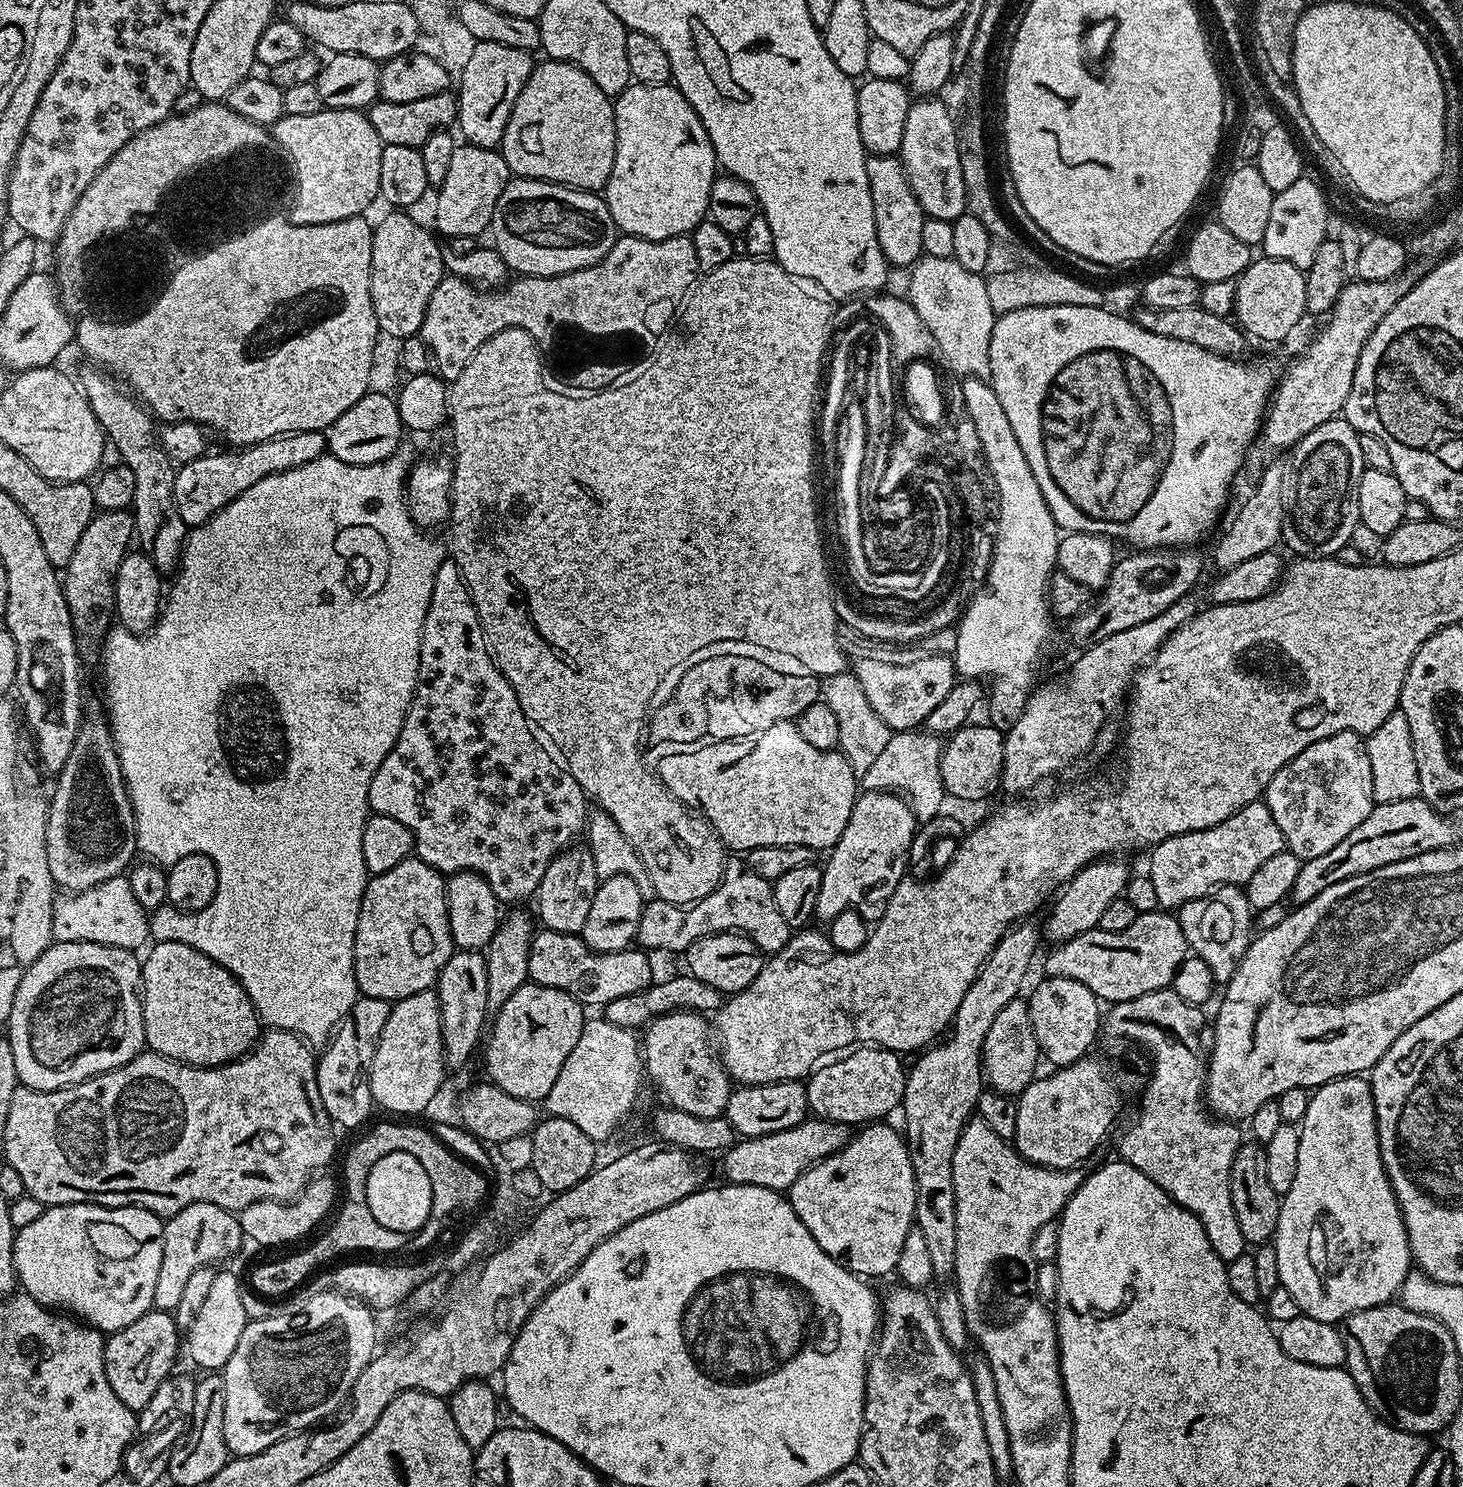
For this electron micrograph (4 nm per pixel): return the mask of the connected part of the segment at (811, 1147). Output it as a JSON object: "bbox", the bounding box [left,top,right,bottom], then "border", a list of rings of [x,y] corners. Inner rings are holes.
{"bbox":[723,1118,849,1193],"border":[[[819,1118],[806,1119],[798,1126],[790,1126],[790,1130],[778,1130],[778,1134],[740,1138],[723,1153],[723,1179],[729,1184],[762,1186],[783,1193],[807,1168],[832,1156],[849,1139],[849,1125]]]}

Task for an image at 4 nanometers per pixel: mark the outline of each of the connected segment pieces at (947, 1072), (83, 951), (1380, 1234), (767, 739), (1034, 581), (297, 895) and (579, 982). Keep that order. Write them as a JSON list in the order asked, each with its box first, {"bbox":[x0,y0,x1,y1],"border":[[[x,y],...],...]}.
[{"bbox":[903,922,1042,1282],"border":[[[1020,922],[1009,927],[1008,932],[994,946],[994,950],[986,958],[982,970],[974,978],[970,990],[962,998],[962,1006],[958,1006],[950,1031],[939,1042],[933,1043],[927,1050],[915,1057],[916,1065],[907,1069],[906,1090],[904,1091],[903,1135],[908,1141],[910,1162],[914,1166],[914,1182],[916,1183],[916,1218],[914,1227],[922,1230],[927,1243],[928,1253],[934,1265],[934,1277],[937,1281],[948,1282],[953,1279],[954,1249],[958,1243],[958,1222],[956,1221],[956,1199],[954,1198],[954,1146],[958,1146],[958,1138],[962,1130],[973,1119],[976,1103],[982,1091],[982,1057],[986,1034],[990,1034],[990,1026],[999,1012],[1006,1007],[1006,1002],[1017,999],[1021,995],[1020,987],[1028,976],[1028,967],[1036,956],[1036,943],[1041,943],[1042,936],[1032,922]]]},{"bbox":[6,941,145,1092],"border":[[[86,941],[49,944],[22,974],[8,1015],[6,1038],[14,1050],[14,1070],[25,1088],[52,1092],[114,1070],[145,1051],[142,964],[135,951]]]},{"bbox":[1274,1075,1414,1325],"border":[[[1363,1075],[1343,1076],[1337,1080],[1326,1082],[1321,1088],[1315,1089],[1311,1093],[1310,1106],[1306,1106],[1306,1118],[1300,1121],[1298,1127],[1300,1130],[1298,1170],[1294,1174],[1294,1182],[1291,1184],[1290,1190],[1280,1201],[1278,1226],[1274,1237],[1274,1247],[1278,1254],[1278,1278],[1280,1287],[1290,1290],[1294,1302],[1298,1302],[1303,1315],[1318,1318],[1318,1322],[1339,1325],[1350,1314],[1374,1306],[1382,1306],[1397,1299],[1402,1282],[1414,1268],[1412,1251],[1402,1218],[1402,1208],[1398,1206],[1398,1198],[1390,1186],[1390,1178],[1384,1169],[1382,1154],[1378,1146],[1378,1130],[1376,1129],[1371,1083]]]},{"bbox":[659,722,858,850],"border":[[[778,722],[770,726],[770,730],[762,730],[752,736],[713,740],[687,750],[669,752],[672,753],[660,760],[659,783],[666,786],[671,799],[681,800],[685,808],[691,808],[703,816],[725,849],[802,846],[813,850],[831,850],[838,838],[842,838],[846,822],[850,822],[858,795],[858,777],[851,769],[850,762],[839,750],[827,752],[810,746],[810,742],[798,734],[795,723]]]},{"bbox":[954,378,1061,730],"border":[[[968,378],[963,381],[962,387],[964,411],[968,413],[970,427],[978,434],[984,462],[992,473],[996,494],[1000,497],[1000,521],[995,532],[987,581],[980,588],[981,592],[977,591],[973,595],[971,603],[958,621],[958,646],[954,653],[954,663],[957,673],[963,674],[967,679],[977,682],[988,679],[994,685],[1004,688],[1004,712],[1000,709],[1000,696],[996,692],[987,695],[986,708],[988,704],[988,712],[992,715],[991,723],[1001,730],[1007,730],[1022,714],[1024,701],[1037,683],[1036,671],[1044,660],[1044,647],[1052,636],[1054,615],[1048,602],[1048,577],[1057,571],[1056,555],[1061,533],[1046,506],[1046,498],[1042,498],[1042,490],[1038,490],[1038,482],[1030,470],[1030,462],[1026,462],[1026,454],[1022,454],[1022,446],[1018,446],[1018,438],[1014,438],[1014,430],[1006,419],[1006,413],[1002,411],[991,383]]]},{"bbox":[100,450,446,1046],"border":[[[407,450],[395,452],[393,456],[382,462],[374,462],[366,466],[342,462],[331,454],[325,454],[314,458],[312,462],[306,462],[304,466],[294,466],[292,470],[275,472],[262,478],[262,482],[254,482],[254,486],[250,486],[250,490],[242,490],[242,494],[238,494],[238,498],[234,498],[234,502],[230,502],[225,508],[218,510],[218,514],[210,517],[205,524],[197,524],[189,531],[184,540],[184,551],[180,553],[180,563],[174,573],[176,581],[173,582],[169,592],[167,589],[166,599],[163,601],[155,624],[143,634],[128,632],[119,626],[113,627],[113,632],[104,640],[104,657],[100,660],[100,672],[104,675],[104,700],[108,703],[106,720],[111,727],[113,742],[116,744],[117,756],[121,762],[121,774],[124,775],[126,790],[130,794],[130,802],[134,810],[137,853],[160,866],[170,866],[174,862],[178,862],[178,858],[186,858],[186,854],[206,854],[218,870],[218,890],[214,894],[210,906],[206,906],[201,912],[179,913],[178,938],[186,946],[190,946],[194,950],[206,954],[214,962],[218,962],[218,966],[230,970],[230,974],[234,974],[234,978],[242,986],[242,990],[246,990],[246,994],[252,999],[257,1016],[269,1029],[292,1032],[312,1046],[323,1045],[331,1037],[358,999],[356,975],[354,974],[354,938],[358,930],[362,894],[370,879],[366,870],[366,862],[362,862],[362,830],[370,815],[368,806],[370,782],[374,778],[378,766],[382,766],[382,758],[386,758],[386,754],[390,754],[390,750],[398,742],[398,734],[402,734],[402,722],[408,713],[412,695],[416,692],[416,679],[420,665],[420,639],[422,638],[422,626],[426,622],[426,610],[430,606],[430,594],[434,590],[434,578],[438,574],[438,566],[446,558],[445,545],[443,548],[438,541],[431,540],[428,537],[431,535],[425,529],[418,527],[408,512],[406,481],[413,463],[414,456],[411,456]]]},{"bbox":[528,928,653,1006],"border":[[[549,928],[537,931],[532,937],[528,955],[528,978],[533,984],[562,990],[585,1006],[609,1004],[614,1002],[614,998],[634,994],[653,983],[648,957],[635,947],[626,948],[622,952],[596,952],[586,946],[579,935],[562,934]]]}]

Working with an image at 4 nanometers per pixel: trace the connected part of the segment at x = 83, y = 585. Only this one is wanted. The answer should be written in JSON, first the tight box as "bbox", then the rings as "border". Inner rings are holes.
{"bbox":[62,509,134,630],"border":[[[127,509],[99,511],[93,516],[90,525],[86,526],[86,531],[82,534],[72,559],[64,569],[62,578],[64,597],[77,629],[82,630],[87,622],[93,620],[93,612],[112,604],[113,582],[116,580],[118,566],[121,565],[122,558],[127,555],[130,546],[128,544],[132,542],[134,535],[133,516]]]}

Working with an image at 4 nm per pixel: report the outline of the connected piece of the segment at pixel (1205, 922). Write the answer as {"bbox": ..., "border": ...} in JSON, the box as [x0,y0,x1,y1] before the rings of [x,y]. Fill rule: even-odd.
{"bbox":[1178,884,1254,985],"border":[[[1223,884],[1207,896],[1194,898],[1178,910],[1178,919],[1191,955],[1202,958],[1202,962],[1210,966],[1210,974],[1217,985],[1227,984],[1254,939],[1254,910],[1243,887]]]}

